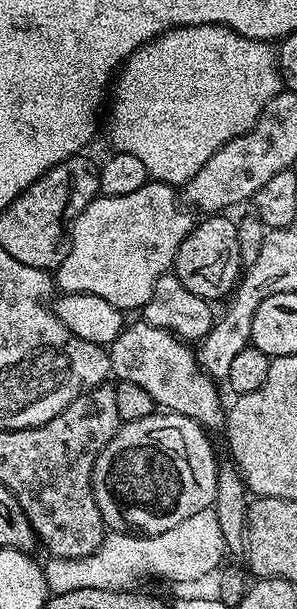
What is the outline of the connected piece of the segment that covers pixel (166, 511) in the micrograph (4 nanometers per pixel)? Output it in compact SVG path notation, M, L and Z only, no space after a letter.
M157 410L138 422L123 422L98 454L92 471L94 502L113 532L162 534L191 515L213 507L218 459L212 440L198 421Z

